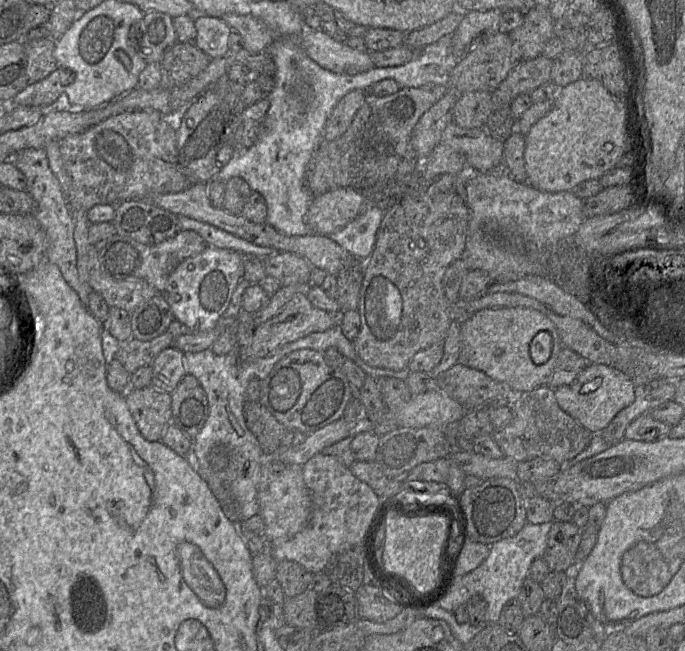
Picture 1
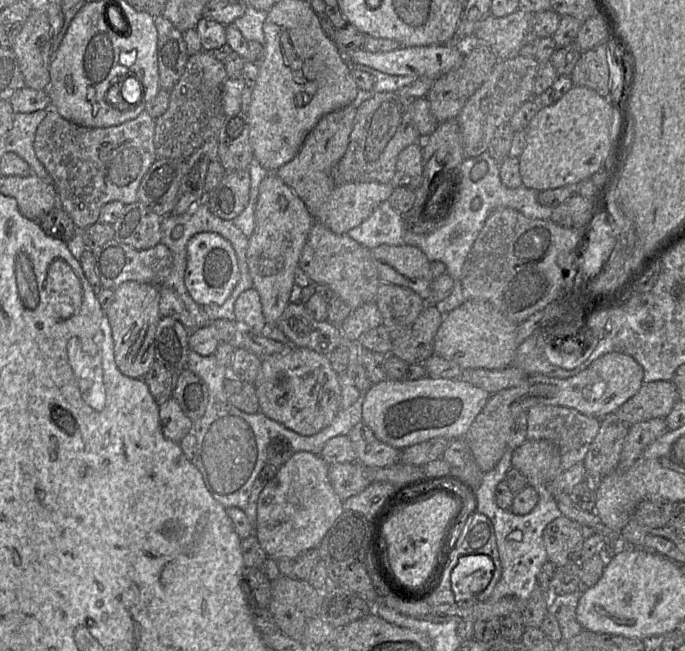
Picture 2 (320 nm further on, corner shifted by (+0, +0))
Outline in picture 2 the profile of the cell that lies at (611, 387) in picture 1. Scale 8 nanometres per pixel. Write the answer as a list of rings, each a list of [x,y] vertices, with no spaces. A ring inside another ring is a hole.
[[[607,353],[593,361],[579,374],[567,378],[551,378],[542,374],[528,375],[519,385],[490,395],[464,436],[476,464],[483,473],[491,471],[508,447],[511,429],[521,412],[538,405],[567,407],[597,419],[615,413],[632,398],[643,384],[643,367],[630,355]]]

